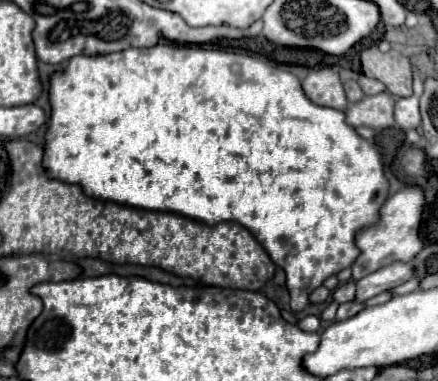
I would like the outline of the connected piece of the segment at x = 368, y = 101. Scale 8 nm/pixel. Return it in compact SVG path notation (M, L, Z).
M388 92L376 96L364 96L360 102L352 104L346 112L346 122L350 126L368 126L372 130L384 130L394 126L394 98Z

